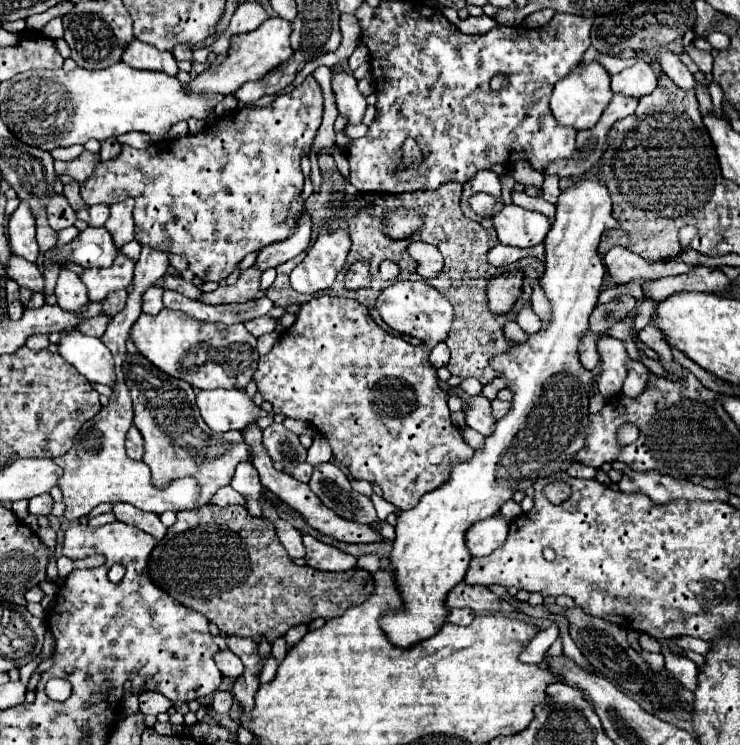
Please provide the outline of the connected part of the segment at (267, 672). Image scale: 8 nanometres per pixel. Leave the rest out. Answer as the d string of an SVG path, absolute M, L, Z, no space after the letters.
M269 655L267 661L265 661L265 665L263 665L263 671L261 671L261 683L269 683L275 677L277 667L279 667L279 663L275 661L273 655Z

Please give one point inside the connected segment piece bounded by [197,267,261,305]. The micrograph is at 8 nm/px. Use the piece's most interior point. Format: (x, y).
(245, 288)

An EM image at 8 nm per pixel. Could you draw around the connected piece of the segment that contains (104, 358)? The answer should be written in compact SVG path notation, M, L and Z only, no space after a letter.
M77 327L65 329L59 339L59 355L75 365L75 369L89 381L103 385L115 383L113 355L101 339L83 335Z

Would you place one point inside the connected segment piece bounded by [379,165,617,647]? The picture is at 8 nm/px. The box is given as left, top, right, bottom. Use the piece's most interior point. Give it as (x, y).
(547, 424)

